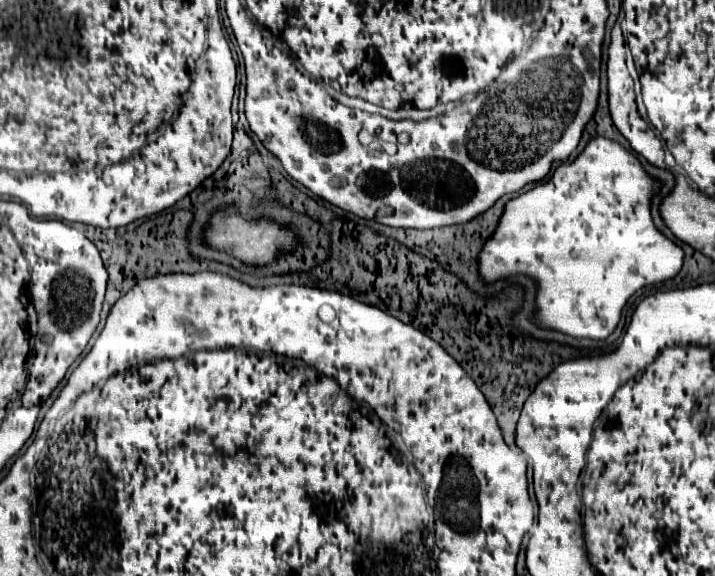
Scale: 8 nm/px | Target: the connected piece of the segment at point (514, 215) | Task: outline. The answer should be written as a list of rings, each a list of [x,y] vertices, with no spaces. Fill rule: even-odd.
[[[590,138],[590,142],[586,144],[586,148],[576,156],[576,160],[572,162],[562,162],[560,166],[556,166],[554,174],[548,178],[548,182],[512,198],[506,202],[504,212],[498,220],[498,226],[494,230],[494,234],[484,242],[480,254],[478,254],[478,276],[482,278],[484,284],[492,284],[500,278],[510,278],[510,276],[528,276],[536,282],[538,292],[536,292],[536,312],[534,312],[534,324],[546,330],[554,330],[554,332],[562,332],[566,336],[572,338],[588,338],[588,340],[606,340],[614,328],[620,322],[620,312],[624,308],[624,304],[628,302],[628,298],[640,290],[642,286],[648,284],[656,284],[656,282],[666,282],[670,278],[674,278],[680,270],[682,270],[682,262],[684,262],[684,252],[680,246],[676,246],[672,240],[668,240],[652,222],[652,214],[650,214],[650,202],[652,196],[658,194],[660,190],[660,180],[652,178],[640,164],[640,160],[628,152],[624,146],[620,146],[618,142],[610,140],[610,138]]]

